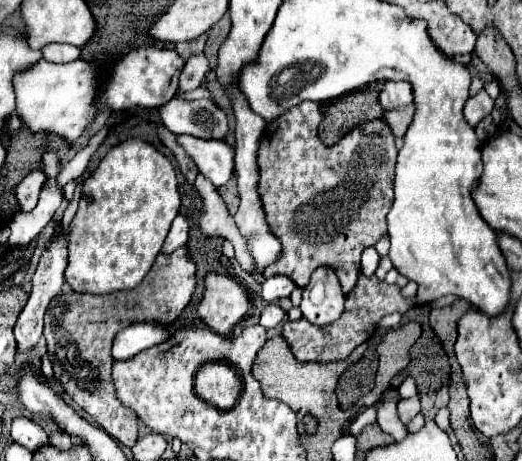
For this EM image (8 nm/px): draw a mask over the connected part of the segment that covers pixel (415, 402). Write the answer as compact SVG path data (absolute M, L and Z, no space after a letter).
M411 397L411 399L403 399L397 405L399 417L403 423L409 423L417 413L419 413L419 397Z

